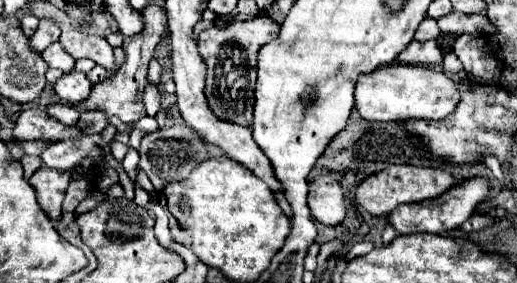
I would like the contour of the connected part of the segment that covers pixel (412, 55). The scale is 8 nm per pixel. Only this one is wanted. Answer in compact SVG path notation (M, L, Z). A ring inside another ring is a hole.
M413 40L397 60L401 64L439 64L443 60L443 54L435 40L429 42Z

